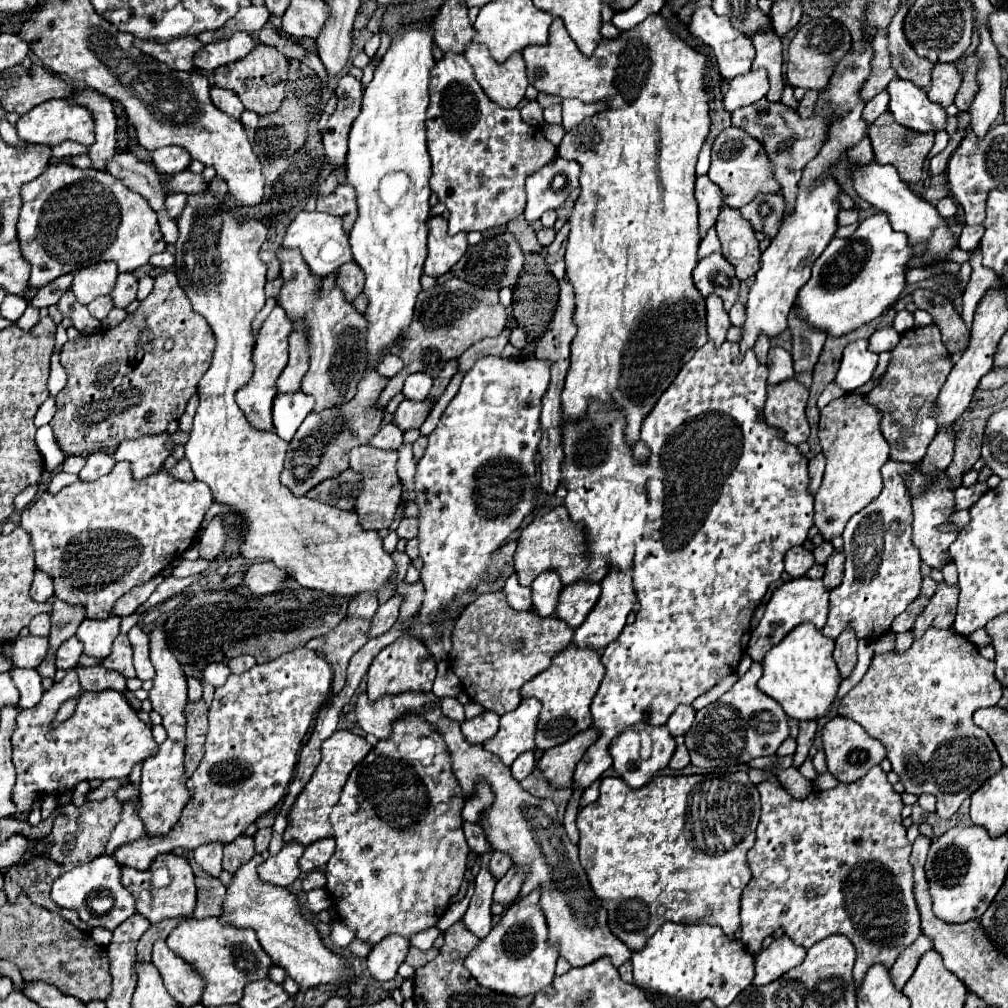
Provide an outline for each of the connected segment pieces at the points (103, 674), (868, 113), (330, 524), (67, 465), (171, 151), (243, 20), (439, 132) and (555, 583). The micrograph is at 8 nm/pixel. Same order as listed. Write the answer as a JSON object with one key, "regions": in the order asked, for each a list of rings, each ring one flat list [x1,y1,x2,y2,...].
{"regions":[[[103,666,77,669,80,684,85,691,117,690,125,692,125,678,119,672,109,672]],[[883,90,883,92,879,92,871,102,865,104,861,118,863,118,867,124,873,124,873,122,877,120,877,116,881,116,881,114,887,110,887,106,889,106,889,94]],[[215,192,189,194,185,208,177,218,177,226,179,238,175,242,175,272,179,284,187,292,193,308,209,322,217,338,211,366,199,382,201,402,195,414,189,442,185,444,185,458,191,462,195,480,205,482,213,492,213,500,229,506,229,512,241,518,243,540,239,542,239,554,243,558,263,558,273,562,277,568,287,568,303,588,323,590,347,598,361,592,379,592,395,568,391,556,383,550,381,536,375,530,363,530,355,512,345,512,307,496,293,496,291,490,279,482,287,442,281,440,275,432,257,432,245,420,245,414,235,402,235,392,245,386,253,374,251,354,255,338,251,334,251,322,265,306,263,288,267,268,259,260,259,248,265,242,267,228,253,216,233,214,229,204,215,198]],[[65,456,65,462,61,464,61,470,79,474,83,466,85,466,85,456]],[[165,146,165,148,153,152,153,164,155,164,157,172,177,174,177,172,183,172,189,168,191,154,181,146]],[[249,6,249,8,241,8,241,12,237,12,237,16,233,20,227,20,223,28,219,28,217,32,201,32,201,36,197,36,203,44,211,44,211,42,219,42,223,38,231,38,235,32,257,32,261,30,267,20,269,20,271,12,267,10,267,6]],[[447,52,441,60,437,60,429,82,429,94,427,146,433,162,431,190,449,210,449,234,471,230,485,232,519,218,525,212,525,178,549,164,557,156,557,148,543,136,539,128,527,126,517,108,505,110,493,104,479,88,473,68,463,54]],[[543,572,531,584,533,588,533,606,539,616,551,616,557,608,559,594,563,590,563,582,557,572]]]}

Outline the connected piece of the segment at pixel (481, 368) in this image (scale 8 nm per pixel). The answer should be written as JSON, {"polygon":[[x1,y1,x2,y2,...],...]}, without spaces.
{"polygon":[[487,356,475,362,475,366,467,372,467,376,463,378,463,384,457,392,457,396,449,402,443,418,439,420,437,428,429,434,429,446,425,450,423,460,417,462,417,474,415,474,415,494,417,494,417,506,419,506,419,556,423,560,423,570,421,570,421,580,425,584,425,600,423,606,419,610,421,618,429,618,433,620,439,612,449,610,455,612,459,604,467,602,471,596,471,588,475,588,481,582,481,576,489,570,489,556,509,538,511,532,515,532,521,524,521,520,531,512,533,504,535,504,535,490,537,490,537,468,535,468,535,454,537,454,537,446,541,440,541,426,539,426,539,414,541,414,541,398,547,392,549,386,549,362,545,360,513,360,507,362,499,356]]}

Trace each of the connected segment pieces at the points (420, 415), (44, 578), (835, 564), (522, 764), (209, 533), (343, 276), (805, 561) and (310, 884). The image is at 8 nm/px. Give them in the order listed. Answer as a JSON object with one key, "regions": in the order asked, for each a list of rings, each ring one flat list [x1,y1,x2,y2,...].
{"regions":[[[429,398,421,400,421,402,415,402,415,400,403,400,395,412,395,424,407,432,411,428,419,428,425,418,429,416,433,408,433,402]],[[35,572,35,580,31,584,31,598,35,602,47,602,53,596,53,580,45,572]],[[833,552,825,564,825,576,823,582,829,590,841,584,843,580,843,564,845,564,845,554,843,552]],[[525,752,521,754,513,764,511,764,511,772,513,772,513,778,515,780,525,780,535,768,535,758,533,758,533,752]],[[213,518,207,530,203,532,199,540,199,558,203,560,215,560,225,546,225,530,219,518]],[[355,262,343,264,339,268,337,286,341,288,347,302,353,302,355,296,359,296,363,292,363,284,365,284,365,274,361,272,361,268]],[[803,546,791,548,785,554,785,570,789,572,791,578,803,578,813,564,815,564,813,554,807,548,803,548]],[[315,870,315,872,309,872,305,878,303,878,303,890,309,892,313,888,325,888,327,884,327,878,325,878,325,870]]]}

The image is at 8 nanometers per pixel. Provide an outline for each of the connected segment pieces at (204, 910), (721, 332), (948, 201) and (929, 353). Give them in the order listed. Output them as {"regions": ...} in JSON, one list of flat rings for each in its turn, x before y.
{"regions":[[[203,876,195,878,197,884,197,908,193,918,207,918,207,916,219,916,221,914,221,902,225,896,225,886,219,878]],[[713,294,707,298,707,332,709,338,717,344,717,348,725,342,727,330,731,328,729,314,723,310,723,300]],[[945,196,943,200,939,200,937,210,939,210,939,214,941,214,943,218,951,218,951,216,957,214,957,202,955,202,951,196]],[[935,324,907,330,901,338,901,344,891,350,891,354,893,360,881,384,867,394,867,400,883,412,881,430,891,446,891,460,917,464,917,460,923,460,929,442,937,434,933,408,937,404,939,390,953,368,953,360,941,342,941,332]]]}

